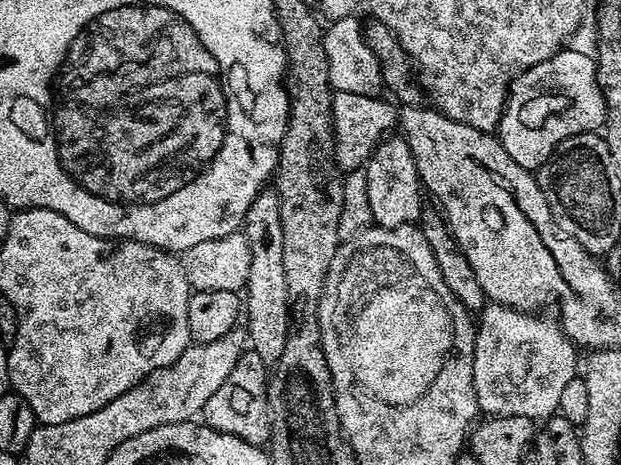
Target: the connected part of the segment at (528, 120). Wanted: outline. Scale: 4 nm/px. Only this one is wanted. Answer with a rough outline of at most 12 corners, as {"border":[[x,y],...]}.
{"border":[[591,54],[510,82],[496,133],[525,169],[605,124]]}

